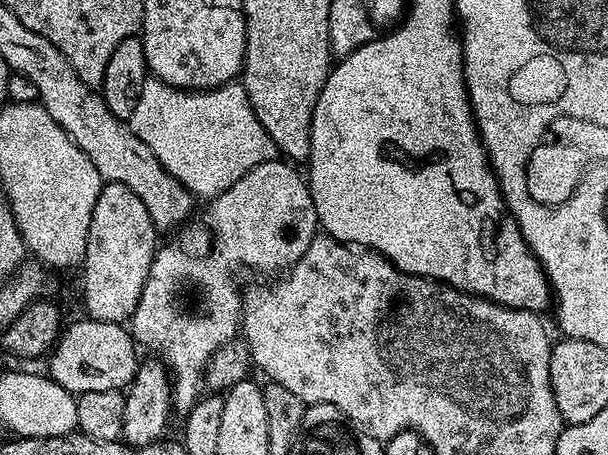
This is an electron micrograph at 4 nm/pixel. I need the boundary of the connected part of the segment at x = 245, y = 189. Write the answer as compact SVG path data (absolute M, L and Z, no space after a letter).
M283 158L266 160L261 162L261 166L253 166L253 170L249 170L249 174L245 174L245 178L237 178L237 182L233 182L233 186L229 190L225 190L220 196L214 197L208 203L211 205L208 206L203 220L207 223L208 230L211 231L211 245L208 247L203 246L202 234L195 232L192 234L191 240L185 241L184 244L167 244L164 248L162 245L155 253L153 266L149 266L149 278L145 278L145 290L141 290L141 302L137 302L137 310L130 318L129 331L140 349L146 350L148 348L151 351L148 353L155 355L166 364L167 370L171 374L171 398L176 413L186 414L201 399L203 372L207 369L209 358L213 354L217 354L217 350L221 350L221 346L225 346L231 340L236 339L237 333L240 331L243 298L241 287L239 288L239 282L235 278L239 268L253 268L261 272L275 272L274 274L282 273L284 270L290 269L291 265L296 264L301 258L301 254L305 254L305 250L309 250L309 246L314 242L317 233L320 231L317 210L313 206L313 198L311 197L310 183L305 179L304 173L302 176L295 168L298 167L294 163Z

